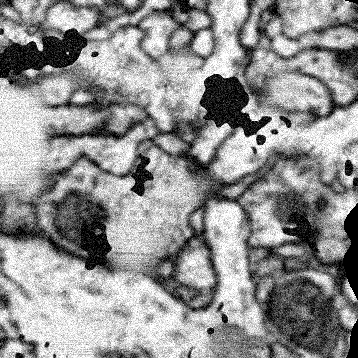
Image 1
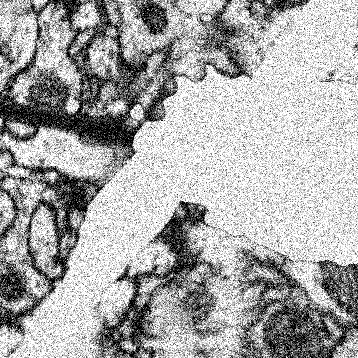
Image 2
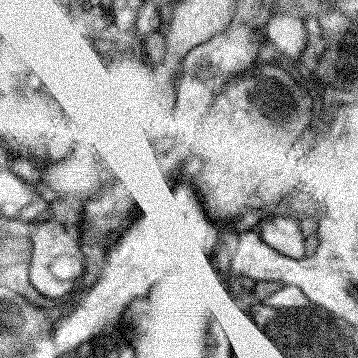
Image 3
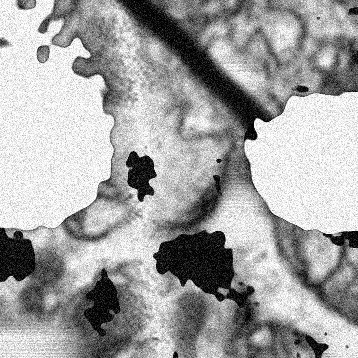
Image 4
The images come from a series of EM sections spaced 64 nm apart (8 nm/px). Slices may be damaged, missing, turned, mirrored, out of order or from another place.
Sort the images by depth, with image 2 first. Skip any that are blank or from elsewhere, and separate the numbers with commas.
2, 1, 4, 3

